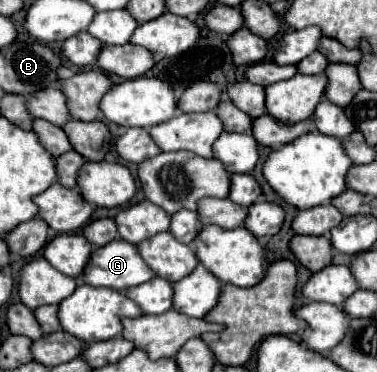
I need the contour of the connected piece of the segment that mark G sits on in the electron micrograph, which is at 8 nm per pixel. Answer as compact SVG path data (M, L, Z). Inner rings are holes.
M120 239L94 249L78 281L92 287L126 291L128 287L150 281L152 277L154 273L150 273L150 267L138 257L136 245Z

